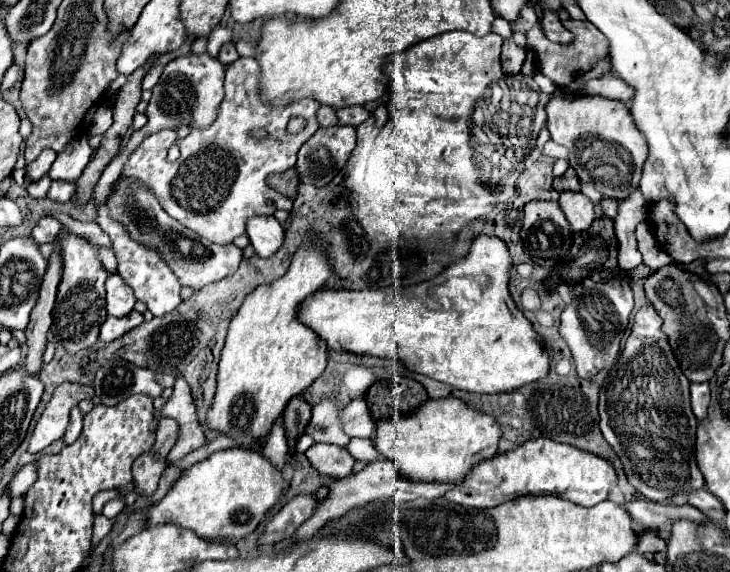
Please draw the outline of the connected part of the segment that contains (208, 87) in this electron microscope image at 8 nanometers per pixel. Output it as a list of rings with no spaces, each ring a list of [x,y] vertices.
[[[206,53],[184,55],[170,61],[152,89],[152,99],[146,109],[148,123],[140,129],[142,139],[162,129],[176,129],[178,125],[196,125],[196,127],[210,125],[216,119],[216,109],[224,97],[222,81],[224,81],[224,65]]]

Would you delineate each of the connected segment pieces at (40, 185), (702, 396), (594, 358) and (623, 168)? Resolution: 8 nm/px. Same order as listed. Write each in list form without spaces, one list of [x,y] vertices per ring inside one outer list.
[[[44,175],[40,181],[34,181],[34,183],[30,183],[28,187],[26,187],[26,191],[28,191],[28,195],[32,197],[32,199],[42,199],[42,197],[46,197],[46,191],[48,191],[48,185],[52,183],[52,179],[48,177],[48,175]]]
[[[692,383],[692,409],[698,421],[702,421],[708,415],[708,405],[710,405],[710,387],[708,383]]]
[[[622,275],[598,283],[588,277],[582,283],[572,285],[572,301],[570,305],[566,305],[560,317],[560,335],[572,351],[574,365],[580,377],[592,379],[598,371],[612,367],[620,349],[620,339],[628,327],[628,317],[632,309],[632,289],[628,279]]]
[[[600,95],[552,99],[546,105],[550,137],[568,149],[570,167],[578,173],[582,183],[592,183],[604,197],[624,199],[638,187],[642,163],[648,157],[648,145],[622,101]]]

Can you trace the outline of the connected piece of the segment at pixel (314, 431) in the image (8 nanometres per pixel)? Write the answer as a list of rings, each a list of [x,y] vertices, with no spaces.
[[[322,397],[312,407],[312,417],[304,433],[310,435],[316,443],[334,443],[338,447],[346,447],[350,437],[342,429],[340,407],[336,397]]]

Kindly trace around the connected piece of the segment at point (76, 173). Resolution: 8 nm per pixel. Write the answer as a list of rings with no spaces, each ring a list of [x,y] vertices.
[[[78,137],[72,143],[68,143],[62,153],[58,153],[48,175],[52,179],[76,181],[84,171],[84,167],[90,163],[90,159],[92,159],[92,147],[88,145],[88,137]]]

